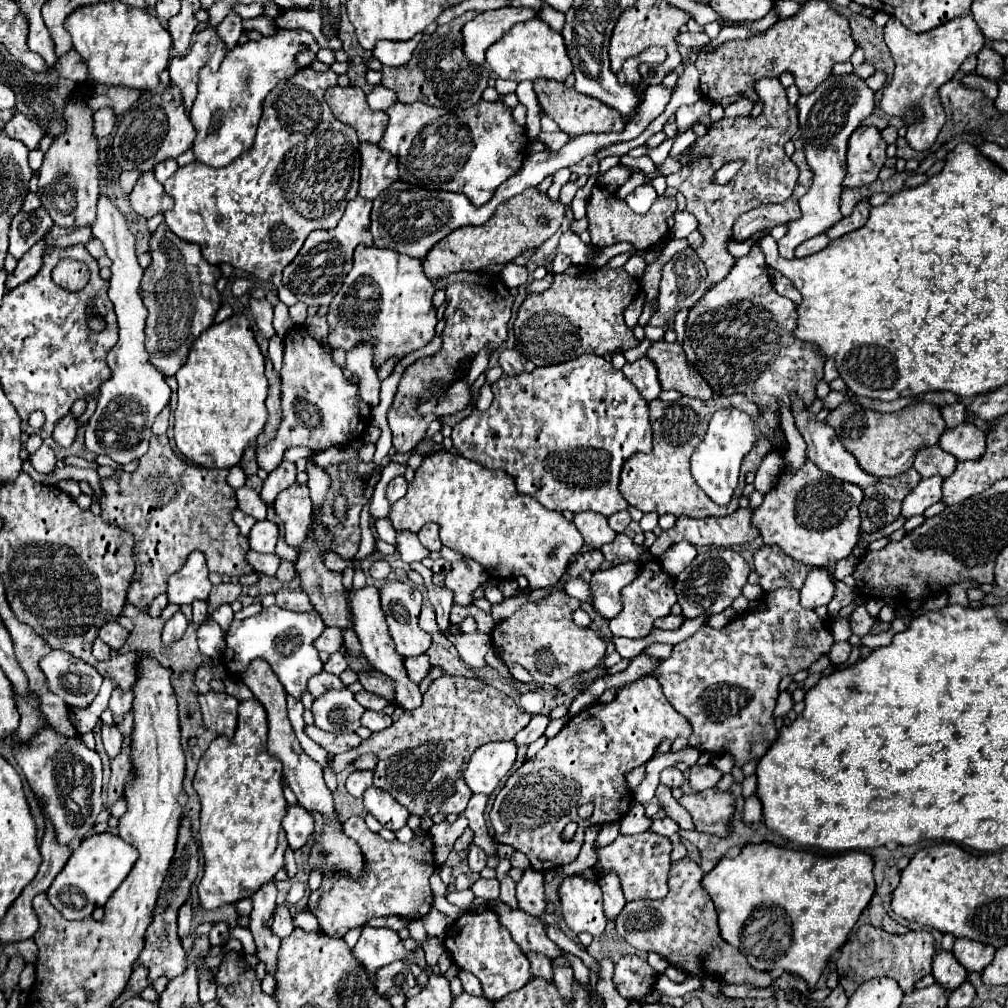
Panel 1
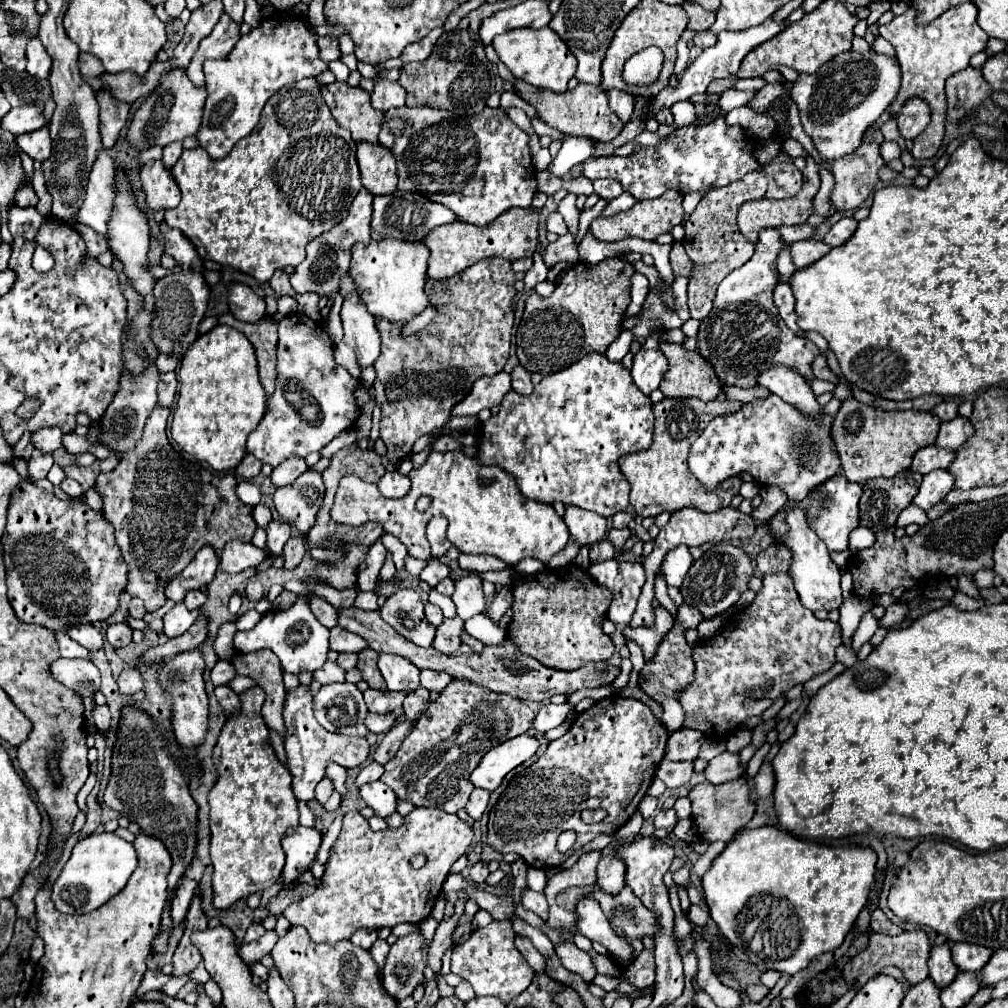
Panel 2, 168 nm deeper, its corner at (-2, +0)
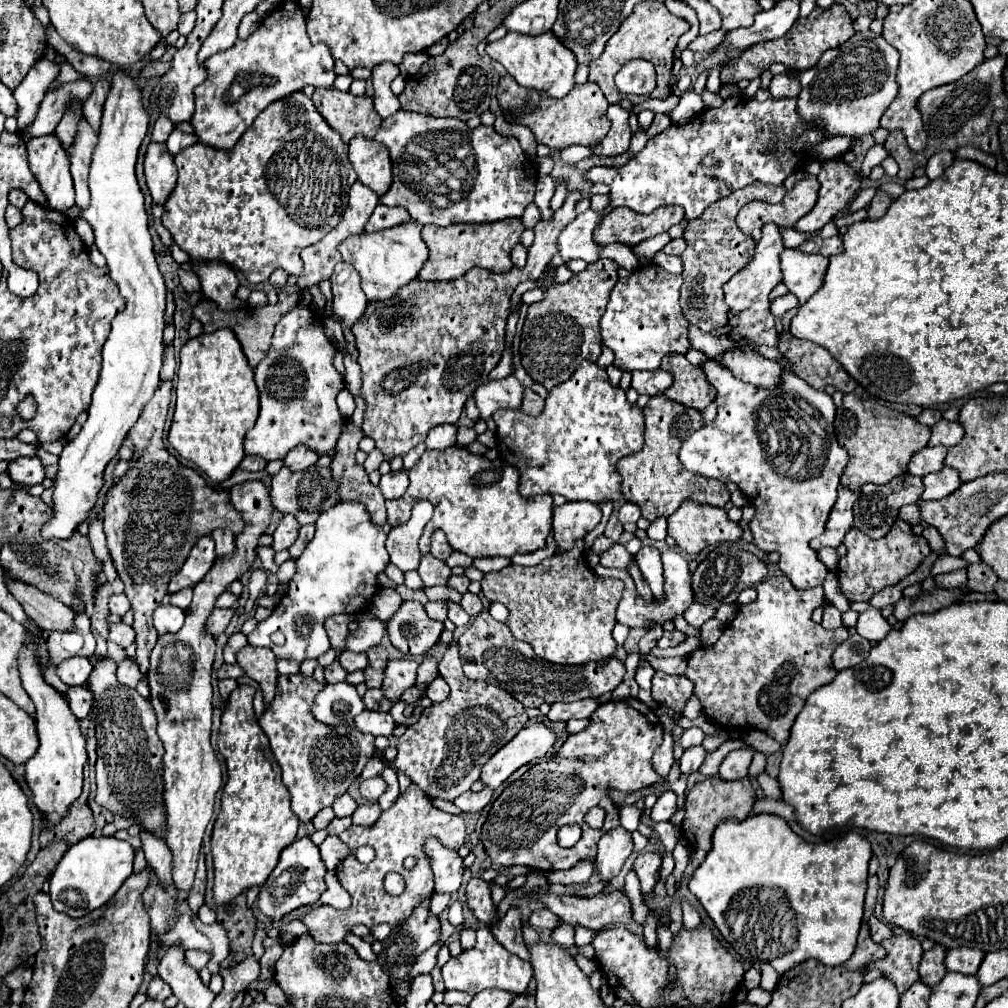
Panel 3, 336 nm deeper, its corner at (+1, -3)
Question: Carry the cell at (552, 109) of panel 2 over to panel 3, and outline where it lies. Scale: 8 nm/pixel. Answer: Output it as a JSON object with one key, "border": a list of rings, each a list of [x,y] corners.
{"border":[[[506,74],[504,78],[500,78],[500,84],[498,84],[498,104],[502,108],[502,116],[508,122],[530,128],[536,142],[546,144],[552,150],[562,150],[572,144],[594,146],[610,130],[610,122],[606,118],[608,102],[606,102],[602,90],[592,82],[576,84],[570,94],[556,100],[544,92],[538,92],[532,88],[522,88],[520,84],[514,82],[512,76]]]}

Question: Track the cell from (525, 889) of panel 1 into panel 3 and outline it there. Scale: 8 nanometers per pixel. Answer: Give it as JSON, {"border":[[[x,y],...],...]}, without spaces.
{"border":[[[540,908],[540,910],[532,912],[532,916],[530,916],[530,926],[534,926],[536,930],[544,930],[544,928],[554,930],[558,924],[560,924],[558,916],[546,908]]]}

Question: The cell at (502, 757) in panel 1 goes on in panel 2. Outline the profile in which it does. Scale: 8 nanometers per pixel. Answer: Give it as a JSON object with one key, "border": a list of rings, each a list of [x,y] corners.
{"border":[[[527,733],[493,747],[483,755],[481,763],[471,773],[471,783],[479,789],[495,791],[511,769],[515,769],[517,765],[535,755],[537,747],[537,739]]]}

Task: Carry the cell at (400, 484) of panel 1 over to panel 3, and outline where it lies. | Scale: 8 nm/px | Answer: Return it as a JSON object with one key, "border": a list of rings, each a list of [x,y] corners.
{"border":[[[404,468],[398,472],[388,472],[380,480],[380,490],[388,500],[400,498],[406,492],[406,488],[408,488],[408,472]]]}

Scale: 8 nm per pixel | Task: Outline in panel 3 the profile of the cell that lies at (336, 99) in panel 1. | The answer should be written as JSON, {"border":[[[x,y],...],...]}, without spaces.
{"border":[[[316,88],[312,102],[344,142],[350,142],[356,134],[374,138],[382,124],[370,96],[354,96],[336,88]]]}

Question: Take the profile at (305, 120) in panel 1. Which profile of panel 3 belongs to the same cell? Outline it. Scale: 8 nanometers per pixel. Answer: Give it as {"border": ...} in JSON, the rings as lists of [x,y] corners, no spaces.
{"border":[[[294,92],[284,100],[278,100],[278,102],[270,104],[260,114],[260,118],[256,118],[256,122],[242,134],[242,138],[236,142],[236,146],[232,150],[216,150],[216,148],[210,148],[210,146],[206,146],[202,142],[196,142],[194,146],[188,146],[188,148],[180,150],[180,154],[176,154],[176,166],[178,166],[178,182],[176,182],[172,194],[168,196],[168,200],[164,202],[162,224],[168,228],[174,242],[184,252],[188,252],[190,258],[198,258],[198,260],[216,260],[216,258],[220,258],[220,260],[228,262],[232,268],[240,270],[250,284],[266,282],[276,268],[284,268],[288,274],[298,276],[302,272],[300,250],[314,244],[314,242],[318,242],[320,238],[324,238],[332,230],[332,226],[336,226],[336,222],[340,222],[340,218],[342,218],[342,214],[346,210],[346,204],[348,204],[348,190],[358,178],[352,164],[350,164],[350,160],[348,160],[348,144],[344,144],[340,134],[334,132],[326,124],[326,120],[314,108],[312,100],[308,96],[304,96],[302,92]]]}

